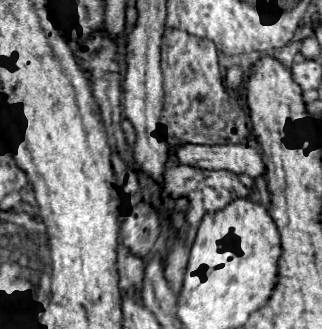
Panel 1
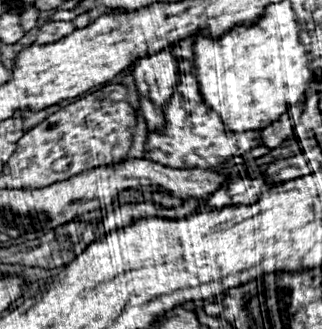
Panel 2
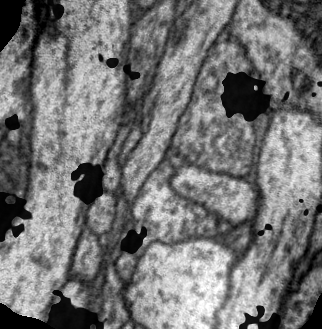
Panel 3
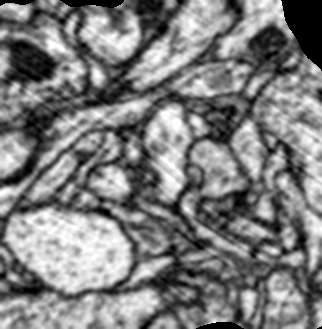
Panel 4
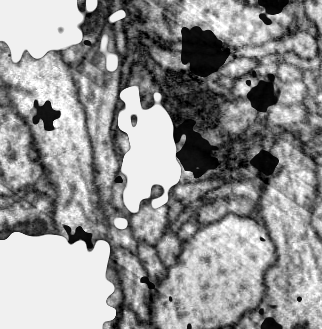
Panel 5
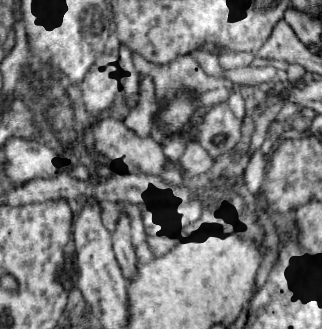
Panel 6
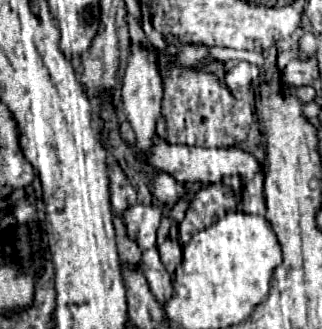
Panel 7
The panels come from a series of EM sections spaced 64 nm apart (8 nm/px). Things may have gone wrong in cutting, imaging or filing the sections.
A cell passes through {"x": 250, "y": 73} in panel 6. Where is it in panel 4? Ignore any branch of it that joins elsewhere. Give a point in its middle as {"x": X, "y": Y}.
{"x": 286, "y": 235}

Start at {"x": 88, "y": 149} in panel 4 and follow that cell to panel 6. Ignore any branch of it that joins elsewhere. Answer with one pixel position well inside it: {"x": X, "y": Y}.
{"x": 111, "y": 214}

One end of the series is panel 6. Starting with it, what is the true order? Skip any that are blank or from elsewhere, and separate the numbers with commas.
6, 4, 5, 7, 1, 3, 2

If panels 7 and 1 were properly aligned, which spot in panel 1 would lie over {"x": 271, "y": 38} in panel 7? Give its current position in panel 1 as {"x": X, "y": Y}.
{"x": 269, "y": 43}

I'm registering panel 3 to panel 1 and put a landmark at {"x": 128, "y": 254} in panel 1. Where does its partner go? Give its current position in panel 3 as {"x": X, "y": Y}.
{"x": 92, "y": 228}

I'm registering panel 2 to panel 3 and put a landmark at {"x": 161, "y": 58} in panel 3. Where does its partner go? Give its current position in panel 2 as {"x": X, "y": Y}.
{"x": 65, "y": 222}

